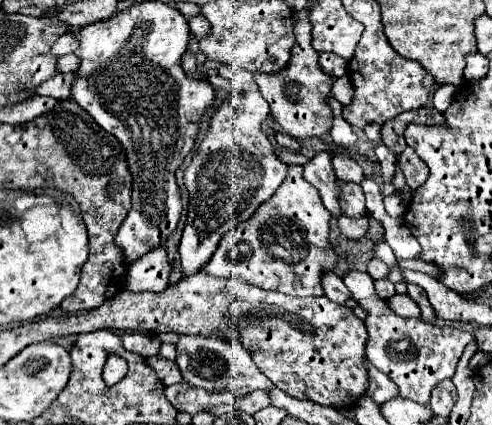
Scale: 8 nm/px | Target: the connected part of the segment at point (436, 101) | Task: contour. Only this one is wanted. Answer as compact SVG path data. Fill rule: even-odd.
M441 85L441 87L437 87L437 91L435 91L435 95L433 95L433 105L435 105L435 109L443 113L443 111L453 103L455 93L457 93L457 87L455 87L455 85Z

